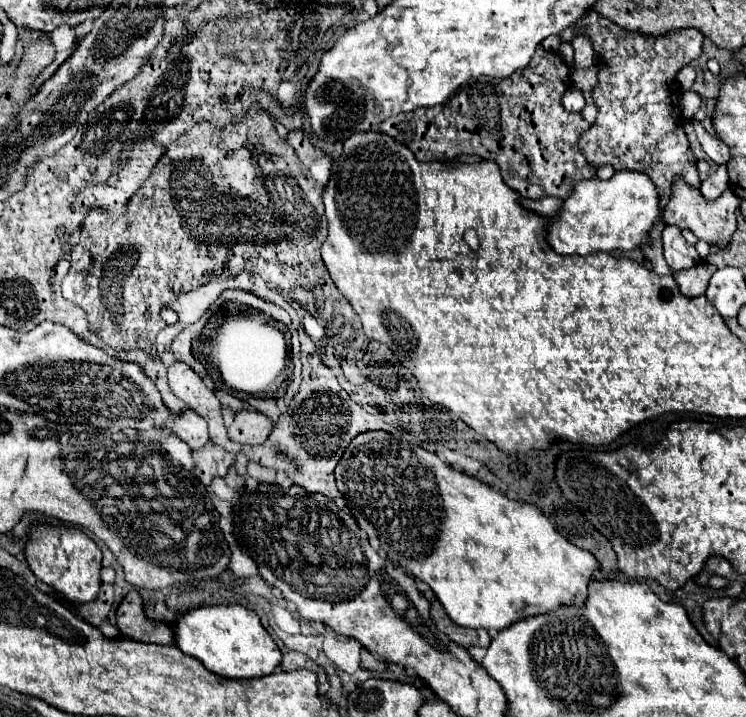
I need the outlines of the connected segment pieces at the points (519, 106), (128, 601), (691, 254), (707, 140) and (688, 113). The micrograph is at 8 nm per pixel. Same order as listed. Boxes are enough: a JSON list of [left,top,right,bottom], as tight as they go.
[[380,51,590,217],[116,591,174,645],[662,225,700,271],[692,121,730,165],[682,91,700,119]]

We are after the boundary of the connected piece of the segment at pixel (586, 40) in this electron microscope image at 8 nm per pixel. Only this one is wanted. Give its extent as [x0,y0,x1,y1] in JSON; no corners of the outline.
[572,37,596,69]

